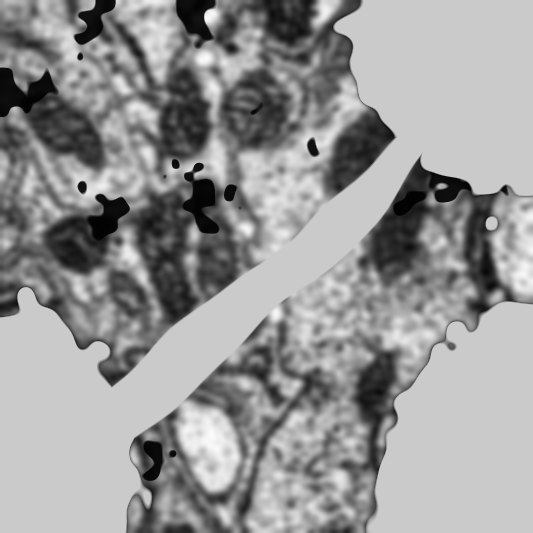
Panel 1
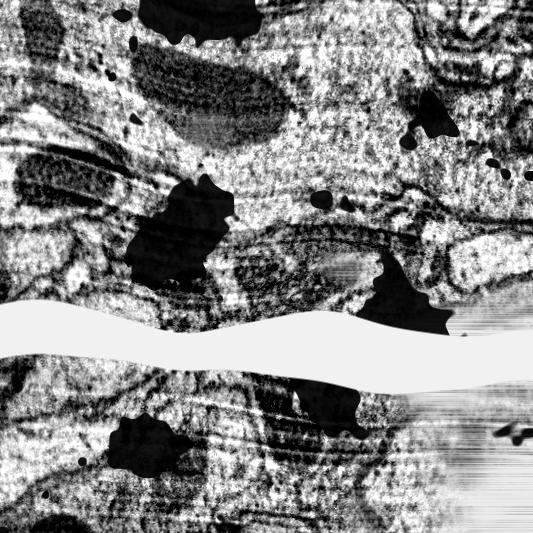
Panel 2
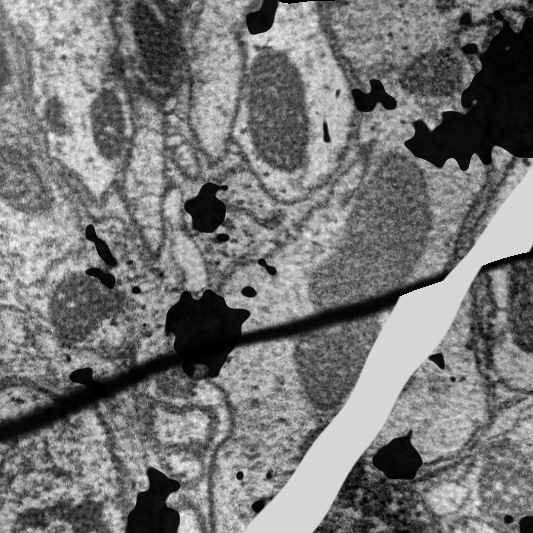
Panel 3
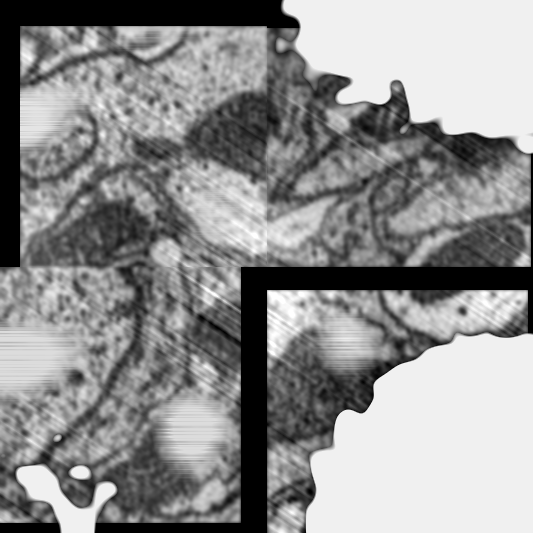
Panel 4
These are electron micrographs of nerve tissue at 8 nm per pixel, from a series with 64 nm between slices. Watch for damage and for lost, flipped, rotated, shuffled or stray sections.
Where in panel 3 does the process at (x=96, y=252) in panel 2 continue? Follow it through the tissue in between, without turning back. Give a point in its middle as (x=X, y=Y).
(x=183, y=155)

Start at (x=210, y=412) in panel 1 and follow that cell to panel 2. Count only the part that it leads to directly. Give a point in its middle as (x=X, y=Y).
(x=490, y=258)

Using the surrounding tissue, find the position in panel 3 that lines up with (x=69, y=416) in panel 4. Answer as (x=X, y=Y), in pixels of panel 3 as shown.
(x=91, y=416)

